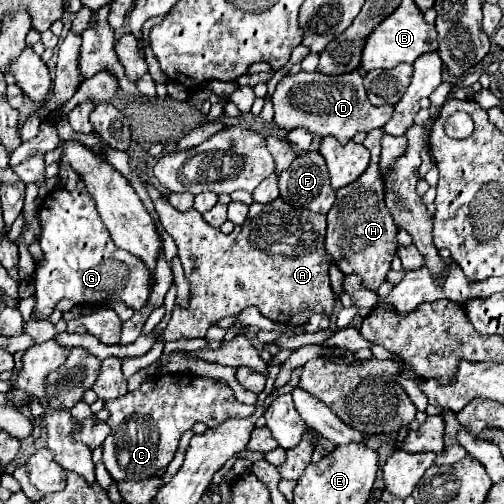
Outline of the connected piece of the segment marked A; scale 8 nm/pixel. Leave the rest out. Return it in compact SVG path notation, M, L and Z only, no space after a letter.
M140 160L140 164L136 166L136 174L144 184L144 188L148 190L164 230L174 238L178 246L178 256L182 260L184 274L190 284L188 306L182 308L180 304L176 304L168 326L160 334L154 332L146 336L140 334L138 340L128 346L102 344L90 332L86 334L60 332L54 336L60 344L68 348L84 346L90 354L94 354L100 360L108 356L124 358L146 354L158 340L170 342L180 338L204 338L206 330L214 322L226 316L234 316L246 306L256 306L270 320L290 326L306 324L312 312L324 312L328 316L332 314L334 294L330 294L332 288L328 288L330 286L328 262L332 258L324 250L324 234L326 234L324 214L294 208L286 204L282 198L276 198L266 206L254 202L250 206L246 222L242 226L234 226L232 234L224 234L220 229L212 228L194 208L184 212L172 208L168 196L150 182L144 160Z

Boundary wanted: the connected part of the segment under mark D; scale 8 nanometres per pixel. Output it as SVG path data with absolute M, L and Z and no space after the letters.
M304 70L286 74L272 94L276 126L282 130L304 128L316 138L332 134L338 142L348 142L356 132L370 132L372 128L384 126L391 119L394 106L372 106L370 102L366 102L366 94L360 92L360 88L350 86L352 82L362 82L362 76L358 72L328 76Z

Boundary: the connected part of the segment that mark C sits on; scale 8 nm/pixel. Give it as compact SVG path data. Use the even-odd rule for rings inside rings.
M188 374L152 376L142 382L138 390L128 392L116 400L106 400L104 406L110 412L108 426L112 432L102 444L102 460L116 482L144 480L154 476L160 468L166 468L174 458L180 436L196 422L206 422L210 428L216 428L216 424L222 424L228 418L252 414L252 406L238 402L230 386L218 384L206 376Z

